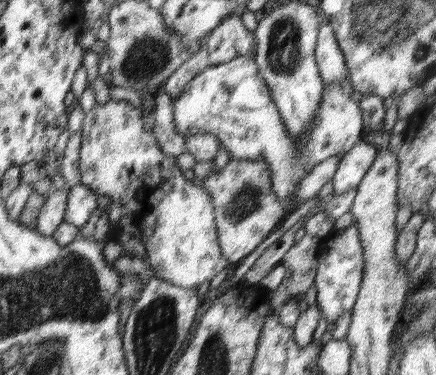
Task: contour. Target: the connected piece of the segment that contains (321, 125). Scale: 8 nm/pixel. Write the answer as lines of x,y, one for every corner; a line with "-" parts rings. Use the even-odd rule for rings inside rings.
250,51
217,66
209,65
204,71
196,75
190,83
187,83
180,97
172,103
172,123
174,123
174,129
180,135
195,134
196,132
208,132
215,135
219,142
230,151
229,157
232,160
265,159
271,171
273,190
285,206
290,203
290,197
292,197
296,185
314,166
332,156
340,155
342,157
351,147
354,147
357,141
363,139
362,110
359,102
350,98
354,90
349,75
347,75
345,81
333,81
325,85
321,109
319,109
316,118
312,120
308,141
305,145
299,145
287,133
282,115
273,102
270,88
260,75
255,62
255,54

